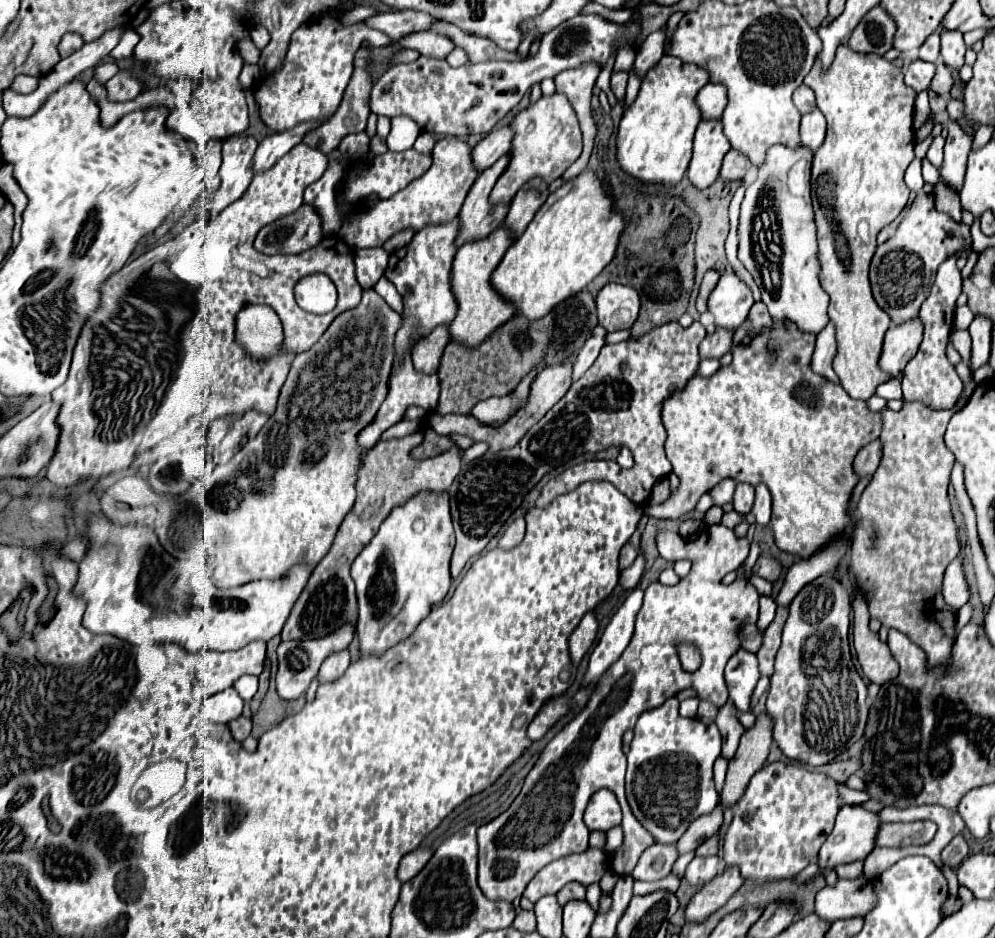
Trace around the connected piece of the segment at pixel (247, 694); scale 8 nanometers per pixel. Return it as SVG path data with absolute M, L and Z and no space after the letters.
M254 676L240 678L240 680L234 684L234 688L236 688L236 692L240 694L240 698L250 700L250 698L256 694L256 690L258 690L258 678L254 678Z

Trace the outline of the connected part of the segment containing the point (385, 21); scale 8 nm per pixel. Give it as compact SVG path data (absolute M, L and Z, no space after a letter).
M396 10L396 12L380 12L378 16L366 20L370 28L382 30L388 34L394 42L400 38L412 34L412 32L426 32L438 22L438 18L426 14L426 12L416 12L416 10Z

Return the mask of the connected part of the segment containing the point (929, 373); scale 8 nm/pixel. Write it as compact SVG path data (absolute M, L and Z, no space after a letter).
M958 254L950 256L938 268L936 282L930 290L930 296L926 298L926 302L920 308L920 318L924 324L924 340L920 344L918 354L910 360L910 364L906 364L906 368L902 372L904 400L922 400L924 404L928 404L932 408L954 406L954 402L960 398L962 388L964 388L954 366L946 358L946 342L948 342L948 334L952 328L952 308L962 292L962 278L960 278L956 260L958 260Z

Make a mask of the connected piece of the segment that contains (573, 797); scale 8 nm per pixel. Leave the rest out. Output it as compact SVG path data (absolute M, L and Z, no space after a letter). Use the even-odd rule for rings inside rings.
M714 524L714 526L704 526L694 538L682 538L678 532L658 532L656 544L659 555L669 562L682 559L692 560L692 570L676 586L650 584L646 588L644 604L636 616L634 636L628 648L624 650L624 654L598 680L588 706L582 712L578 712L574 720L546 746L538 762L526 776L524 788L520 796L512 802L512 806L504 814L500 814L496 820L478 828L478 848L480 848L478 886L488 900L514 902L526 890L524 896L530 902L538 902L542 896L558 894L568 882L580 882L582 886L600 882L600 878L606 872L606 854L602 854L602 850L588 850L588 828L582 822L582 814L584 814L584 808L590 796L600 788L612 790L622 809L621 827L624 832L624 842L614 854L608 856L608 864L614 874L628 876L634 870L642 852L648 846L656 844L656 840L636 820L626 799L626 756L622 752L622 734L628 728L634 728L642 712L664 704L668 698L676 696L680 690L686 690L686 688L694 688L702 700L708 700L716 706L722 706L728 700L728 688L724 682L724 666L728 658L732 658L736 650L740 648L742 626L748 622L754 624L758 620L758 598L760 596L754 586L745 588L745 585L741 585L741 577L737 577L732 584L725 585L722 584L722 576L726 576L728 572L736 572L740 564L748 558L748 540L738 538L734 530L722 524ZM678 640L696 644L702 652L702 666L692 674L684 672L678 664L678 654L676 654Z

